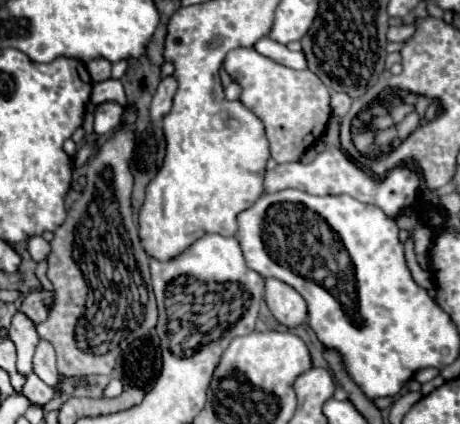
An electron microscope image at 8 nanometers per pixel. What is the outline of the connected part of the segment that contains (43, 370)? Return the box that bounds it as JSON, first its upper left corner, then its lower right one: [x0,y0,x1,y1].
[33,341,59,387]

